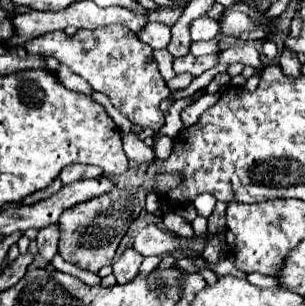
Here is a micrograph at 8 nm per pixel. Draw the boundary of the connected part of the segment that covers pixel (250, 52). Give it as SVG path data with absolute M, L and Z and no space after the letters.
M238 42L238 44L232 44L228 46L226 50L222 50L218 54L219 63L227 63L229 65L234 62L240 62L244 66L252 66L256 70L262 72L262 62L260 62L260 52L252 46L252 44L246 44L246 42Z

